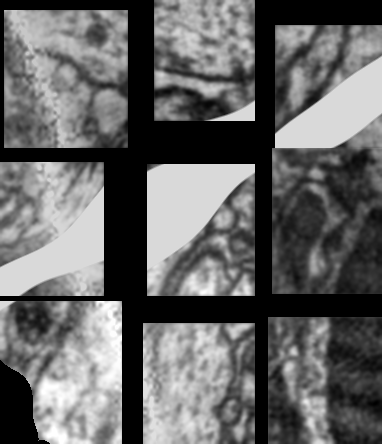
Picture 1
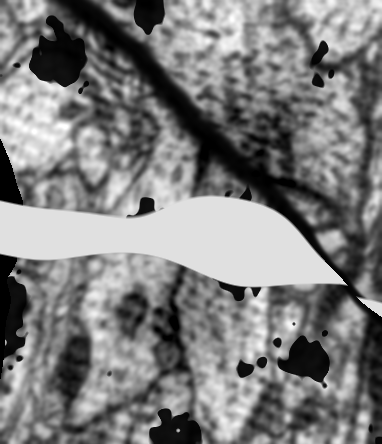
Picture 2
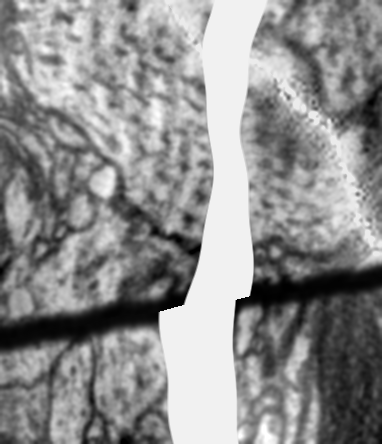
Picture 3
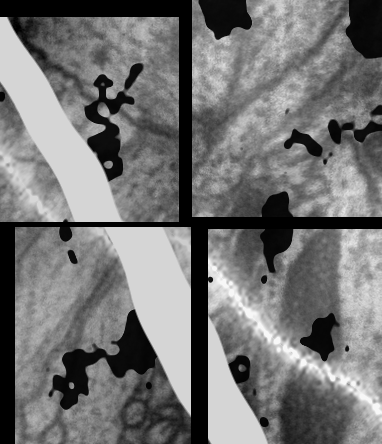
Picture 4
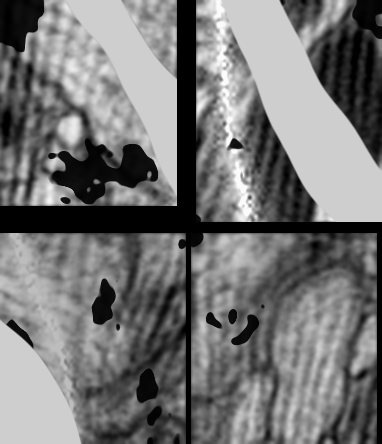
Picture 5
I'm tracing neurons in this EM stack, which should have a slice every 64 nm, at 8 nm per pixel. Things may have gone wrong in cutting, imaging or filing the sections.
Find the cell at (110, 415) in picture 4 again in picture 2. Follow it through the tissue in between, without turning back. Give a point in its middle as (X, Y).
(223, 318)

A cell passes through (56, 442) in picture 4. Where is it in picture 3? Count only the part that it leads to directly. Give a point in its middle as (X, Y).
(95, 437)

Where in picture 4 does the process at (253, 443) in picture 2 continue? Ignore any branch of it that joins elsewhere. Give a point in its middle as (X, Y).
(135, 414)

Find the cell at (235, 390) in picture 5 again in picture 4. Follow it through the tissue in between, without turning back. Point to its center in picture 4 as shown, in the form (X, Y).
(42, 412)

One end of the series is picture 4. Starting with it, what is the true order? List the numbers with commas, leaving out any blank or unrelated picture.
4, 1, 5, 3, 2

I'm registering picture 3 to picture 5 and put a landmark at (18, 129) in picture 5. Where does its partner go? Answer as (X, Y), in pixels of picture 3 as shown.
(46, 180)

